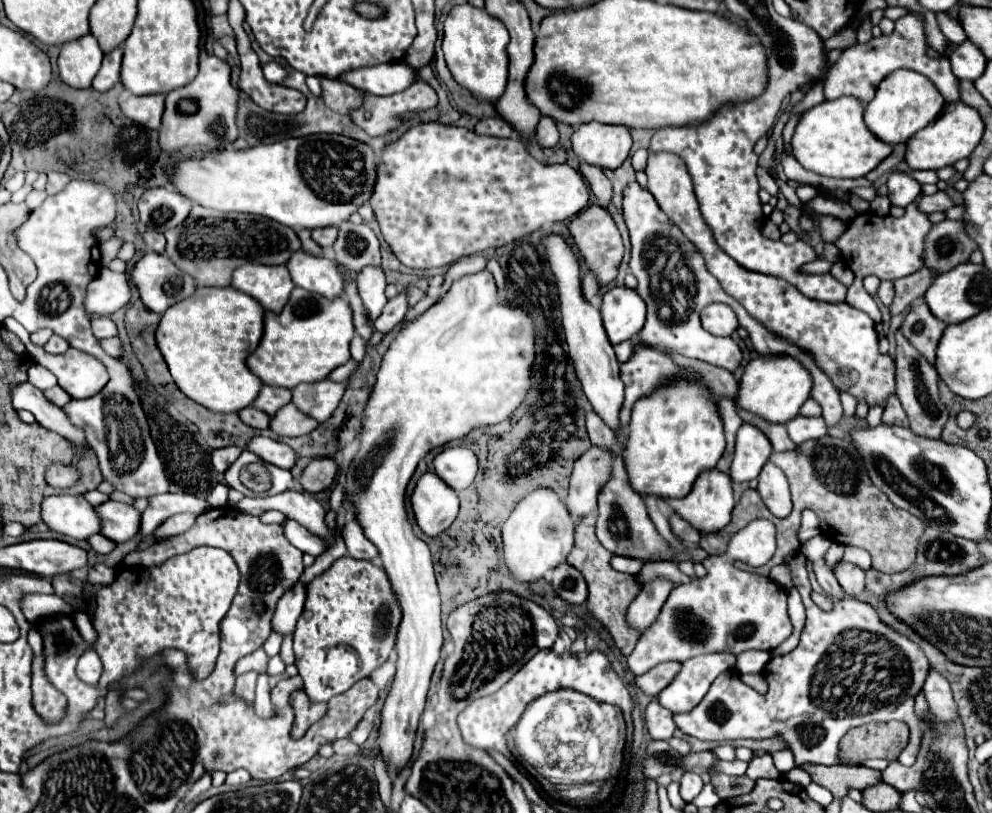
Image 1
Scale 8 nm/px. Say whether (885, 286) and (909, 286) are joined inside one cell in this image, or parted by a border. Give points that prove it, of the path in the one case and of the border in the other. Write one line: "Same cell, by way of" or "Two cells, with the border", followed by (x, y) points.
Two cells, with the border (890, 307), (895, 297), (894, 282)

